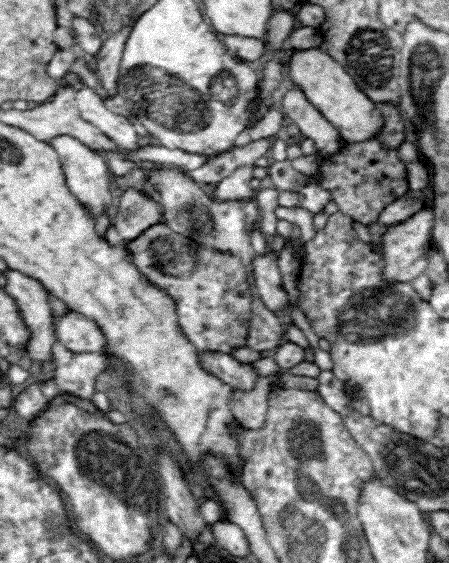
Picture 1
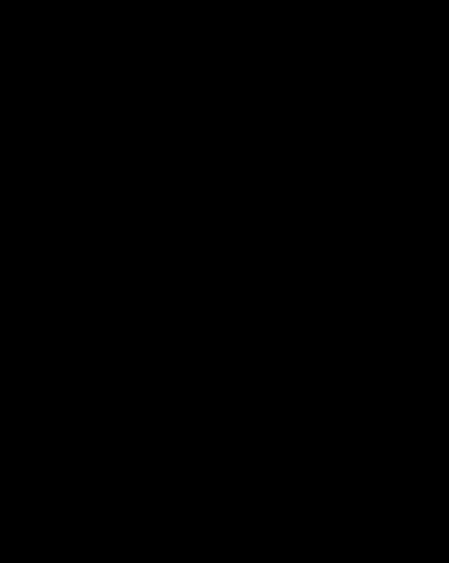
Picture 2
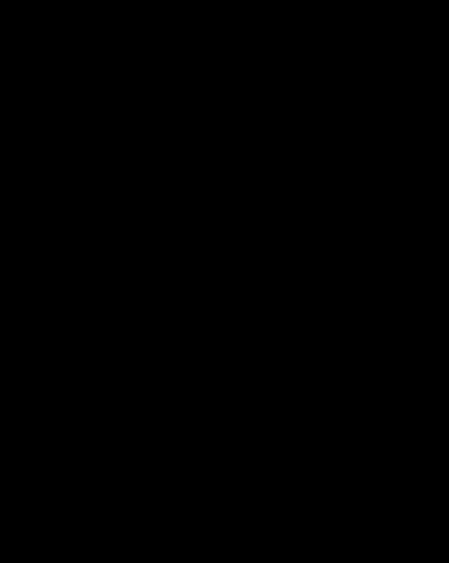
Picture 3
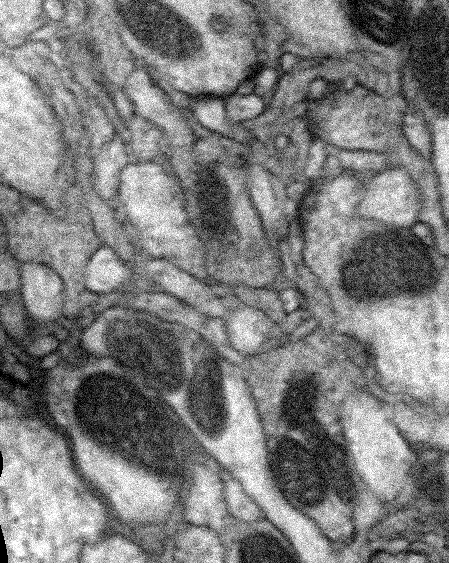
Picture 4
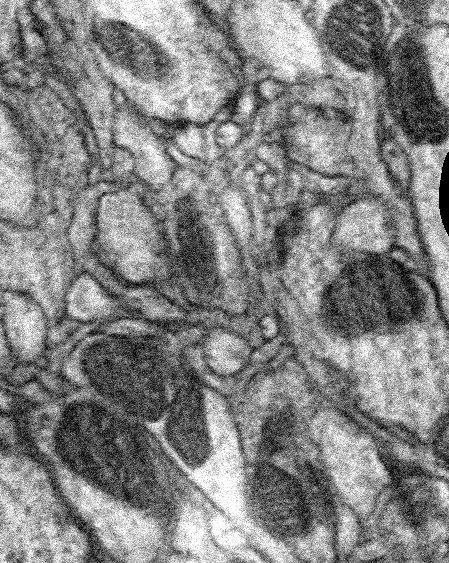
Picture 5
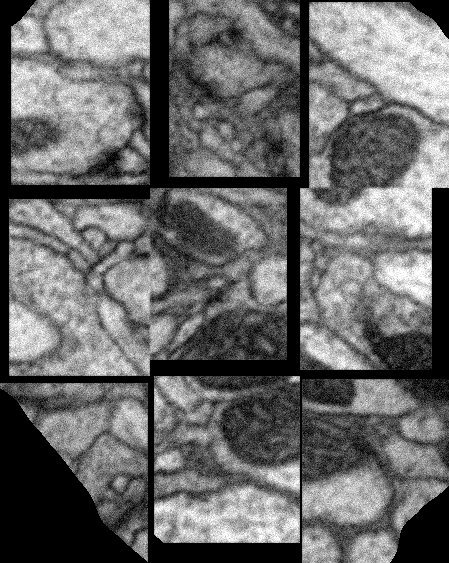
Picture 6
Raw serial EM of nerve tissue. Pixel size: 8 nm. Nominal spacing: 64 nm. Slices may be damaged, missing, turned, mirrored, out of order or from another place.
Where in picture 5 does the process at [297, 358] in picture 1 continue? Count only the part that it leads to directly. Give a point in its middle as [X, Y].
[270, 325]

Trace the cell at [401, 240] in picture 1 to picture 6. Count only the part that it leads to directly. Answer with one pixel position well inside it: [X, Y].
[317, 113]

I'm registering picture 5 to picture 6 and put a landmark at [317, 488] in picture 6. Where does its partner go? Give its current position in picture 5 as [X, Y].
[111, 506]

